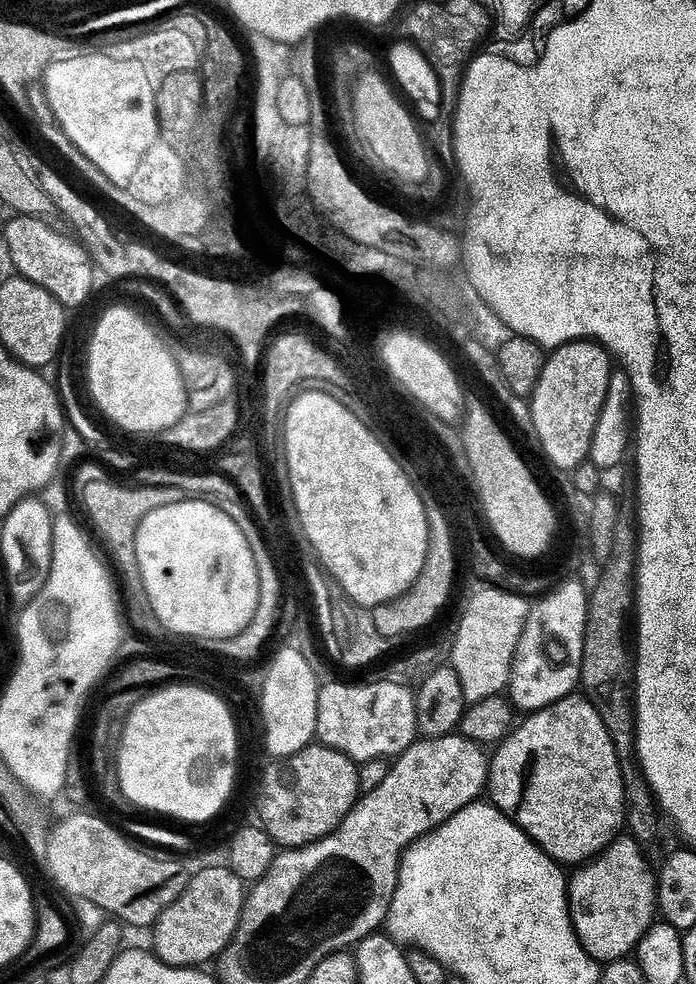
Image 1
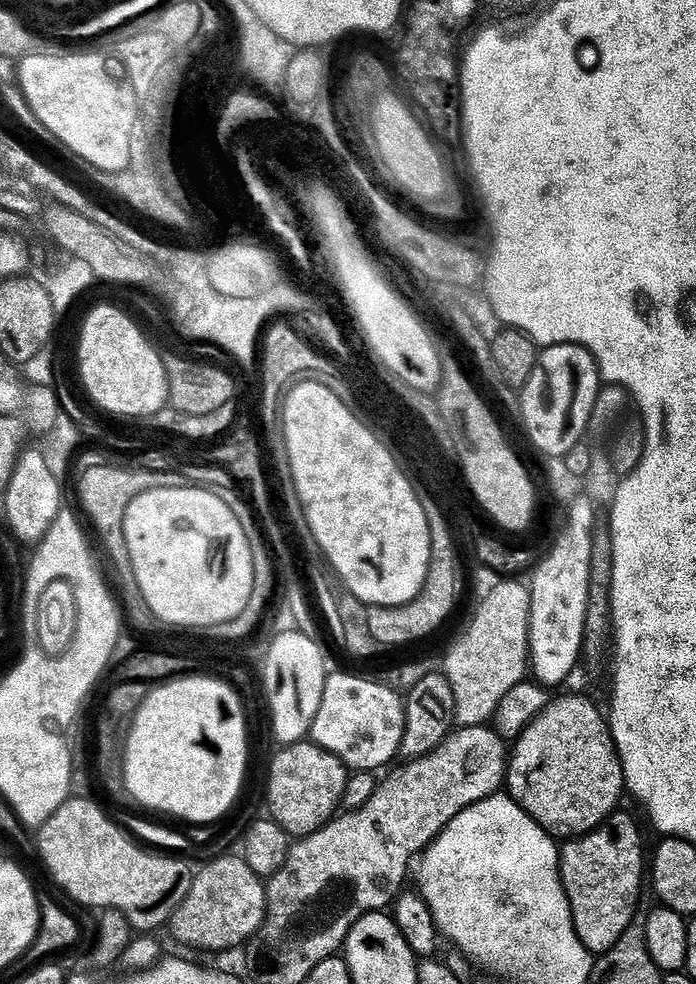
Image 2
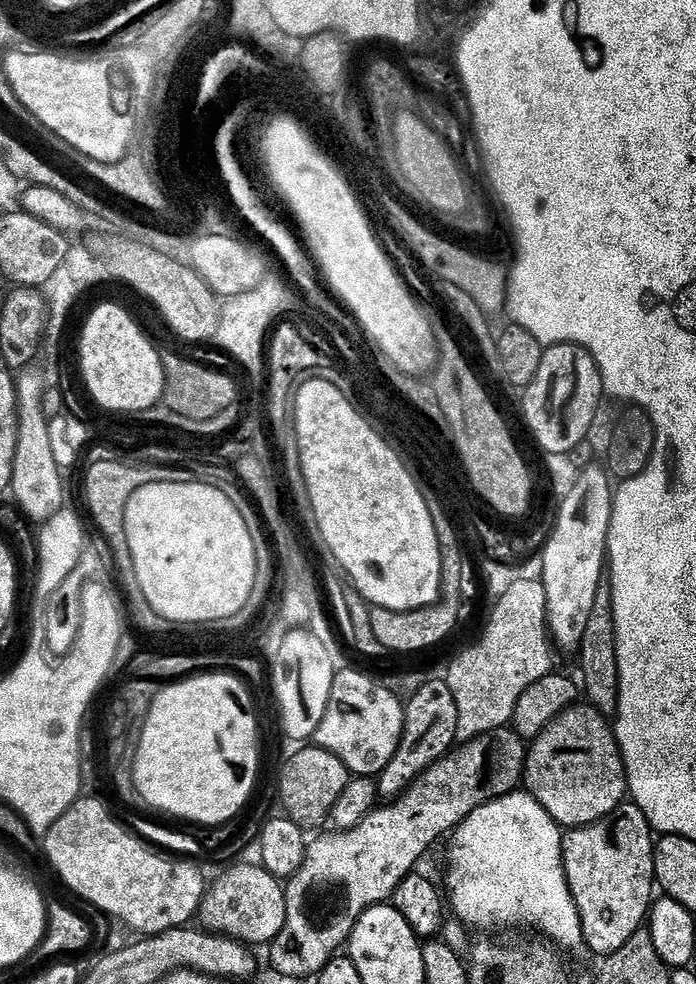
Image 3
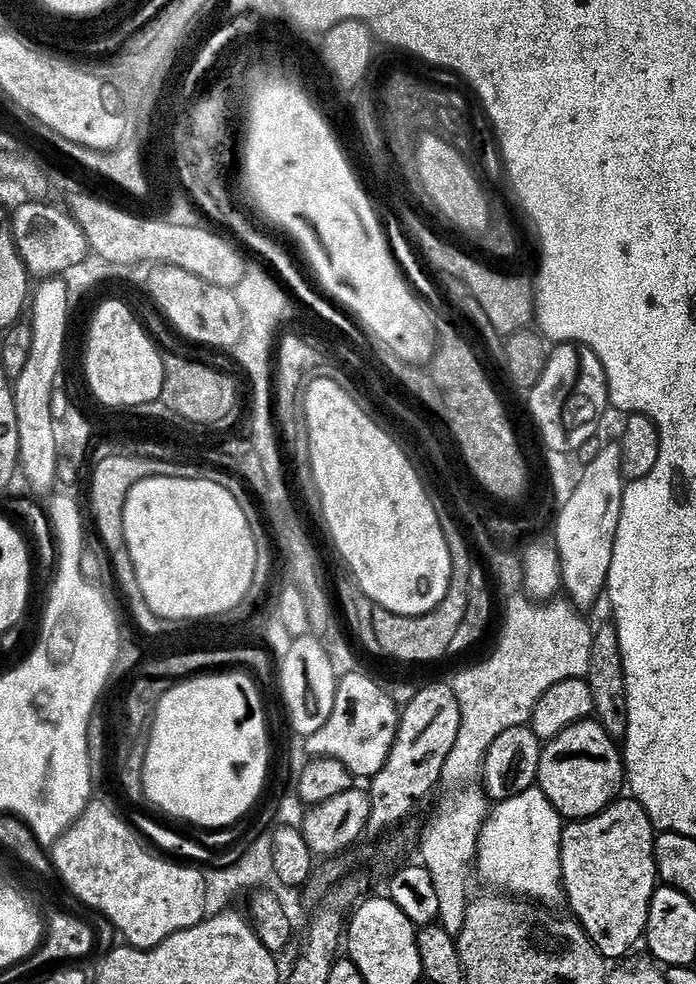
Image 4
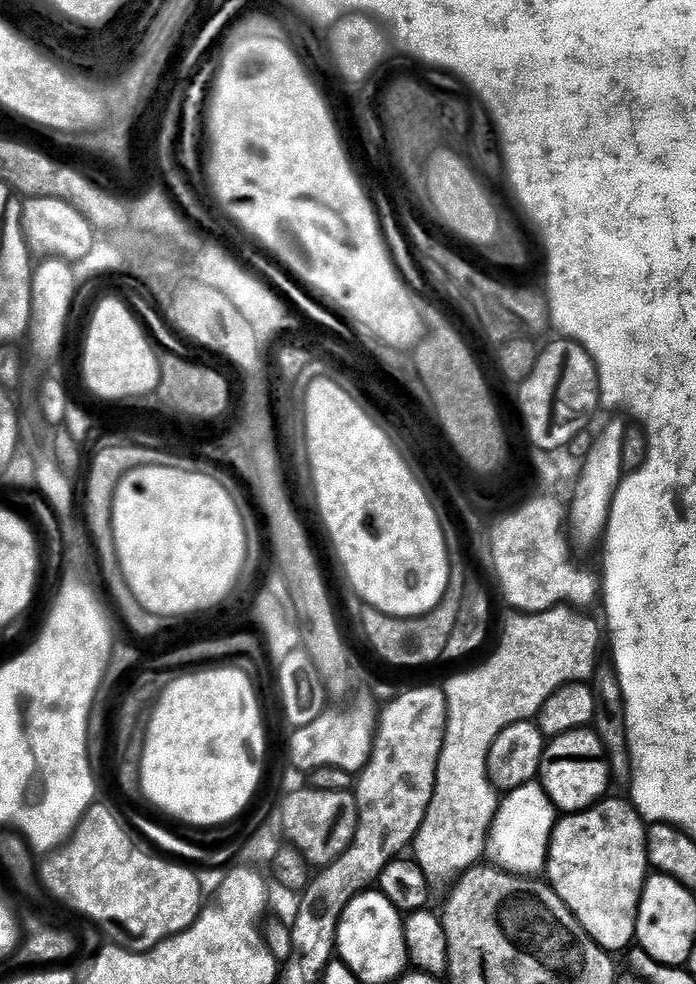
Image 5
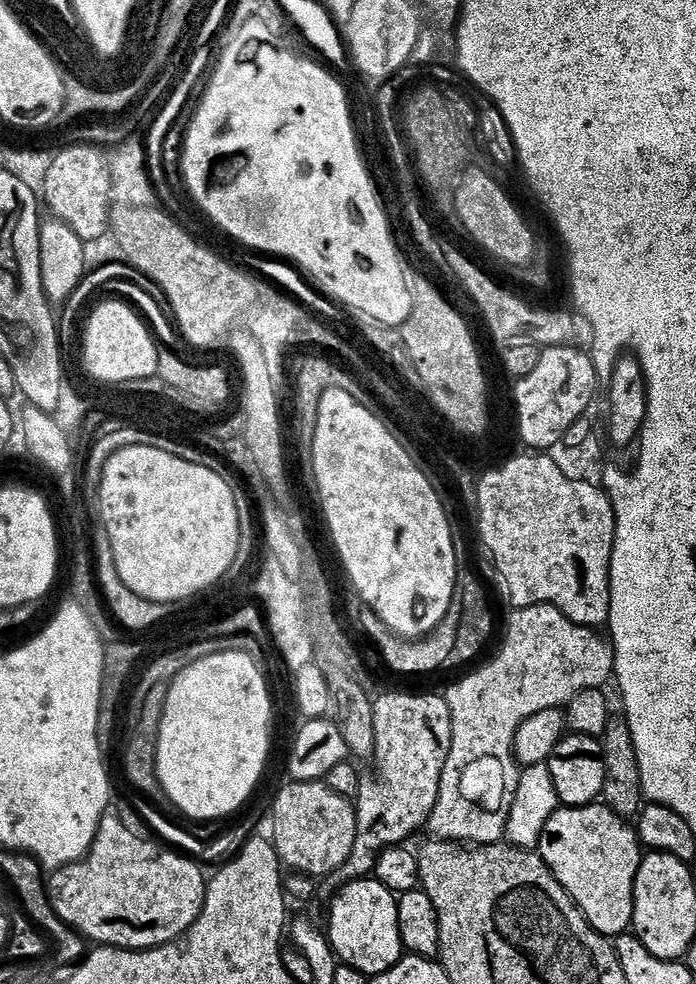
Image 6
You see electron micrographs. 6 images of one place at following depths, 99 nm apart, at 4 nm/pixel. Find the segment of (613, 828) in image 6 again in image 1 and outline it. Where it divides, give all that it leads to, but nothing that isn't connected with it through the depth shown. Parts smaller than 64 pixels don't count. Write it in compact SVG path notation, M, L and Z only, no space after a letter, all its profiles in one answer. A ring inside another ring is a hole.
M624 834L612 841L599 855L584 862L571 873L568 882L568 909L572 912L572 925L582 946L597 962L625 959L637 951L640 939L647 934L658 916L656 899L657 877L644 861L645 849L639 840Z

